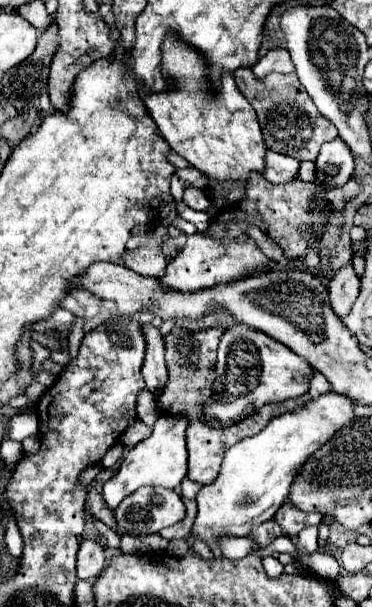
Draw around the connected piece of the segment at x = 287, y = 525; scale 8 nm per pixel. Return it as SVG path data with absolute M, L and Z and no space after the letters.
M285 502L281 510L277 510L275 520L289 536L295 536L305 526L319 526L319 522L323 520L323 514L321 512L303 512L295 508L291 502Z

